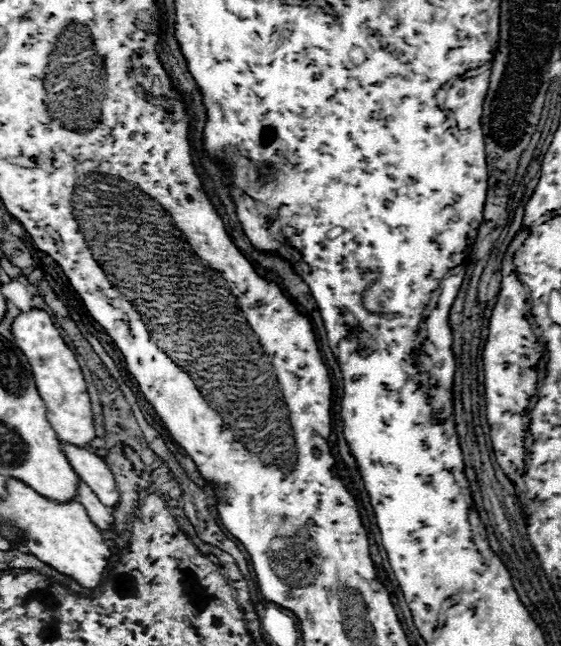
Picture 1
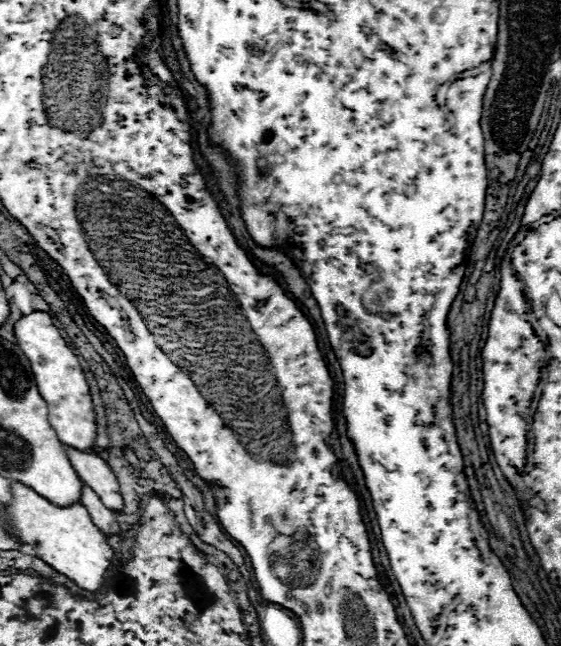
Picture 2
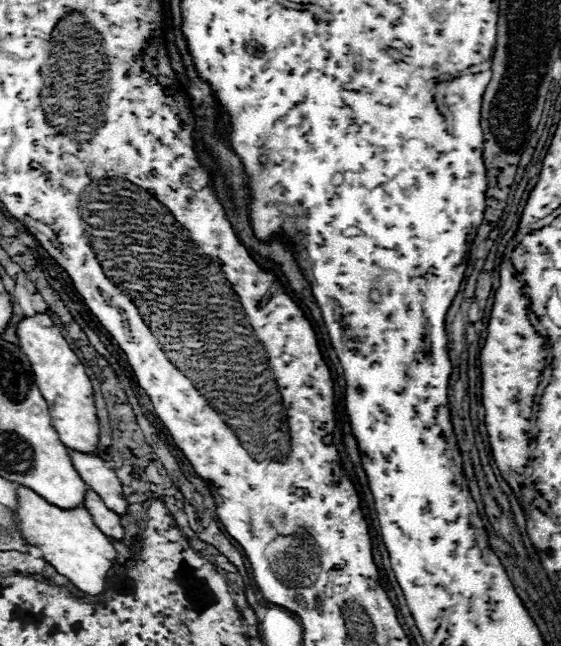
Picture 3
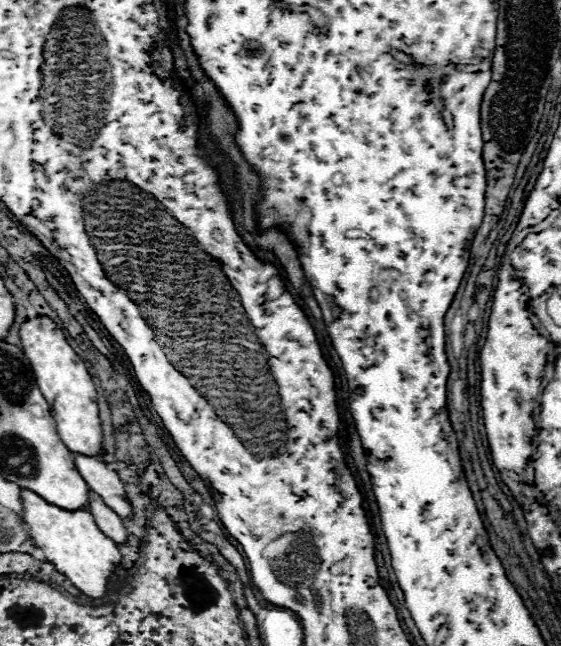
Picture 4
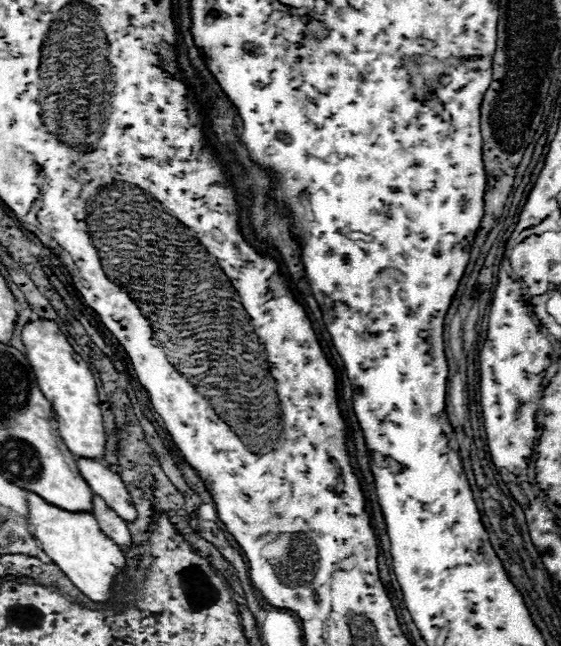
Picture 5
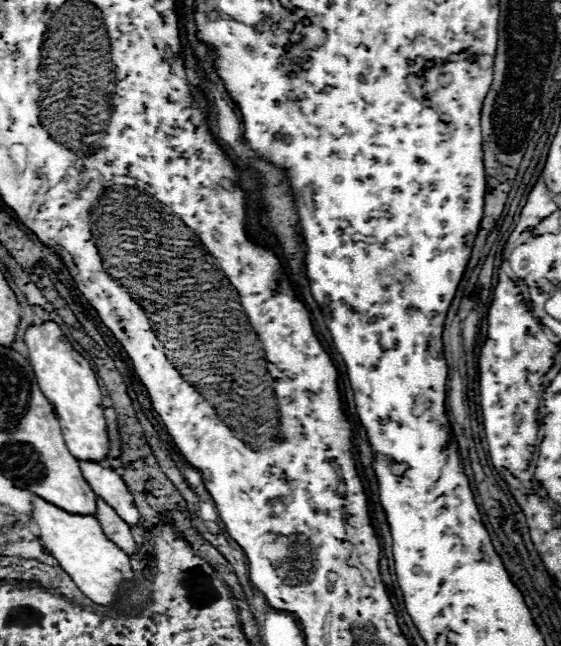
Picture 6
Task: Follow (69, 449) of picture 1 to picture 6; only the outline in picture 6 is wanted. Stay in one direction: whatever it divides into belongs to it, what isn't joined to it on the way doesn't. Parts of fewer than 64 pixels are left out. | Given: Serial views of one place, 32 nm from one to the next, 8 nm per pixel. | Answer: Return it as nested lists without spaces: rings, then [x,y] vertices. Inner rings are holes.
[[[80,462],[80,470],[94,494],[100,496],[108,506],[112,506],[126,524],[138,524],[140,514],[134,506],[134,496],[130,494],[126,482],[114,470],[104,468],[98,462]]]

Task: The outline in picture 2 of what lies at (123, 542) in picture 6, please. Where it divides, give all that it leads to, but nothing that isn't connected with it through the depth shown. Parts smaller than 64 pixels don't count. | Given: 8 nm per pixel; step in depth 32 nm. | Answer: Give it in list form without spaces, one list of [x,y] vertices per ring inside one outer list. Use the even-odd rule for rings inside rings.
[[[84,486],[84,490],[82,490],[80,504],[82,504],[84,508],[88,508],[88,514],[90,514],[92,522],[94,522],[104,534],[116,534],[116,536],[122,534],[122,530],[120,530],[120,526],[118,526],[118,522],[116,522],[116,514],[114,514],[110,508],[106,508],[106,506],[102,504],[102,500],[98,498],[98,494],[92,492],[88,486]]]

